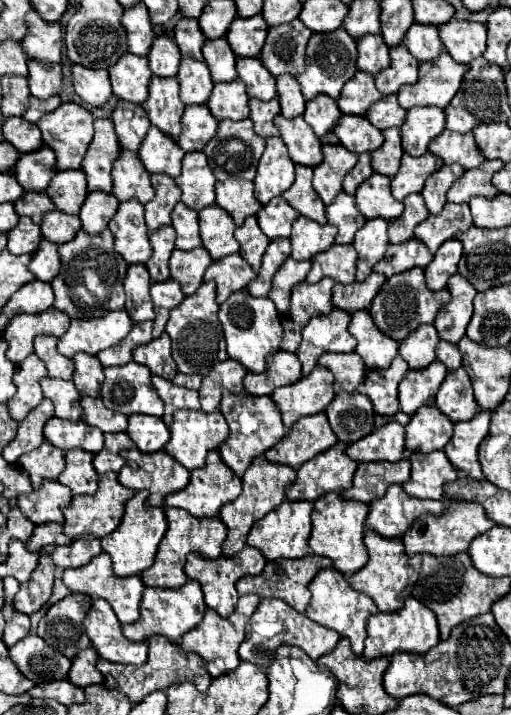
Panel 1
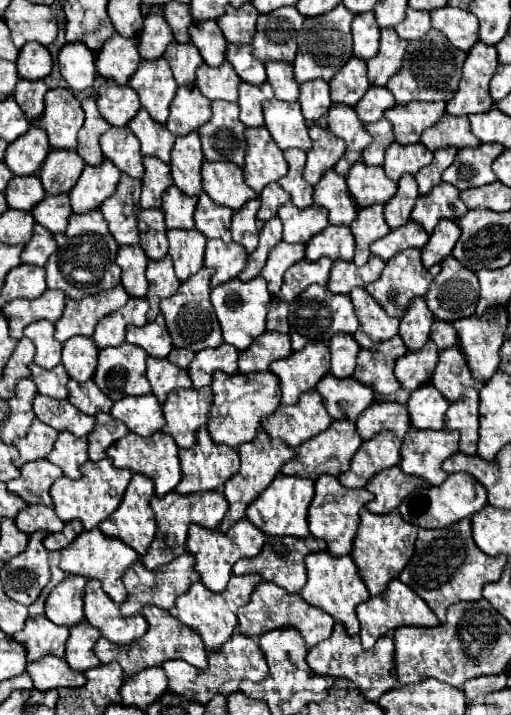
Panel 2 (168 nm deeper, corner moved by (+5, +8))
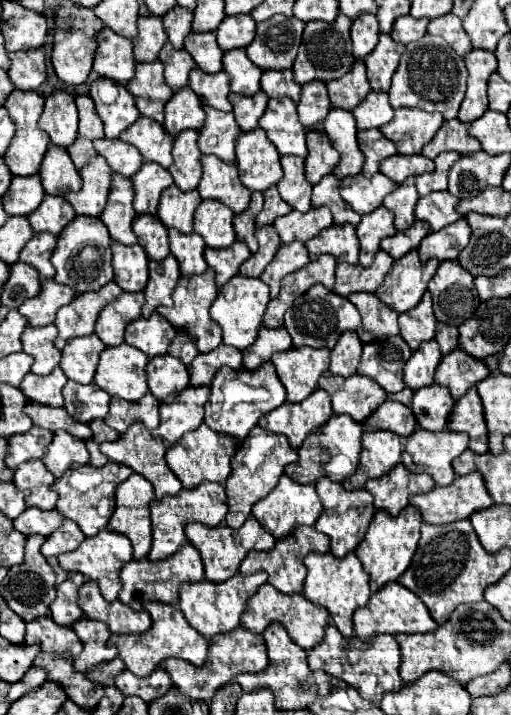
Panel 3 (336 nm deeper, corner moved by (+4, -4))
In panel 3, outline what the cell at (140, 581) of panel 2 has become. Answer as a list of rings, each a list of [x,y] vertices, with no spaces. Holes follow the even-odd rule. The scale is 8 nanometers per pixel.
[[[188,542],[186,548],[180,548],[174,556],[160,560],[160,562],[150,562],[150,560],[132,560],[124,564],[120,580],[122,580],[122,590],[118,598],[122,604],[130,606],[132,610],[142,610],[144,602],[162,602],[162,604],[176,604],[178,602],[178,592],[184,582],[198,582],[204,576],[204,566],[200,560],[198,550]]]

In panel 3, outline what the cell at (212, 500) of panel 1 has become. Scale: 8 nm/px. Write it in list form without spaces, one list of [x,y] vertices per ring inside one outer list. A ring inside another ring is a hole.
[[[202,424],[196,432],[188,432],[184,434],[184,438],[176,444],[170,446],[166,452],[166,462],[170,466],[170,470],[180,476],[182,488],[192,490],[202,482],[226,482],[228,476],[232,474],[232,456],[236,454],[236,440],[232,440],[230,436],[220,436],[218,432],[208,430],[206,424]]]

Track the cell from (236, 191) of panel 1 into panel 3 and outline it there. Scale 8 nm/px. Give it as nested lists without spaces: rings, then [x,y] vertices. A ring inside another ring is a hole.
[[[202,156],[202,180],[198,192],[202,200],[220,200],[234,214],[240,214],[248,208],[252,192],[240,182],[236,164],[224,164],[216,156]]]

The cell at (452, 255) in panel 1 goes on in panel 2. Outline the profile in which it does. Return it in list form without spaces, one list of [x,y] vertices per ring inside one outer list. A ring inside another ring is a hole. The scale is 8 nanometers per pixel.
[[[447,218],[439,220],[439,224],[435,226],[435,232],[431,234],[429,242],[423,248],[423,266],[431,268],[433,264],[447,258],[455,246],[459,234],[461,234],[461,228],[453,220],[447,220]]]

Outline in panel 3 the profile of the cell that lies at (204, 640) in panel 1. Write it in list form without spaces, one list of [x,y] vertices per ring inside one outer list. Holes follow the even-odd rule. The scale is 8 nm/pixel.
[[[264,572],[258,574],[250,574],[250,576],[242,576],[236,574],[230,580],[222,582],[222,584],[210,584],[206,580],[200,580],[196,584],[184,584],[184,588],[180,588],[180,610],[186,616],[188,624],[198,630],[206,640],[212,640],[218,634],[224,632],[232,632],[238,624],[240,624],[240,616],[246,610],[248,598],[262,586],[266,584],[268,576]]]

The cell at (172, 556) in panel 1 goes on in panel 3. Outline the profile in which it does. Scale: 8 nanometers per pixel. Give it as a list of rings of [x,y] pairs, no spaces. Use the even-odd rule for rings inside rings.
[[[202,482],[194,490],[180,490],[176,496],[164,496],[162,500],[150,502],[150,518],[152,518],[154,540],[152,540],[152,550],[148,554],[148,560],[158,562],[158,560],[170,558],[174,552],[178,552],[186,544],[184,528],[188,524],[200,522],[200,524],[212,528],[212,526],[222,524],[226,512],[228,512],[228,508],[226,508],[224,486],[216,484],[216,482]]]

